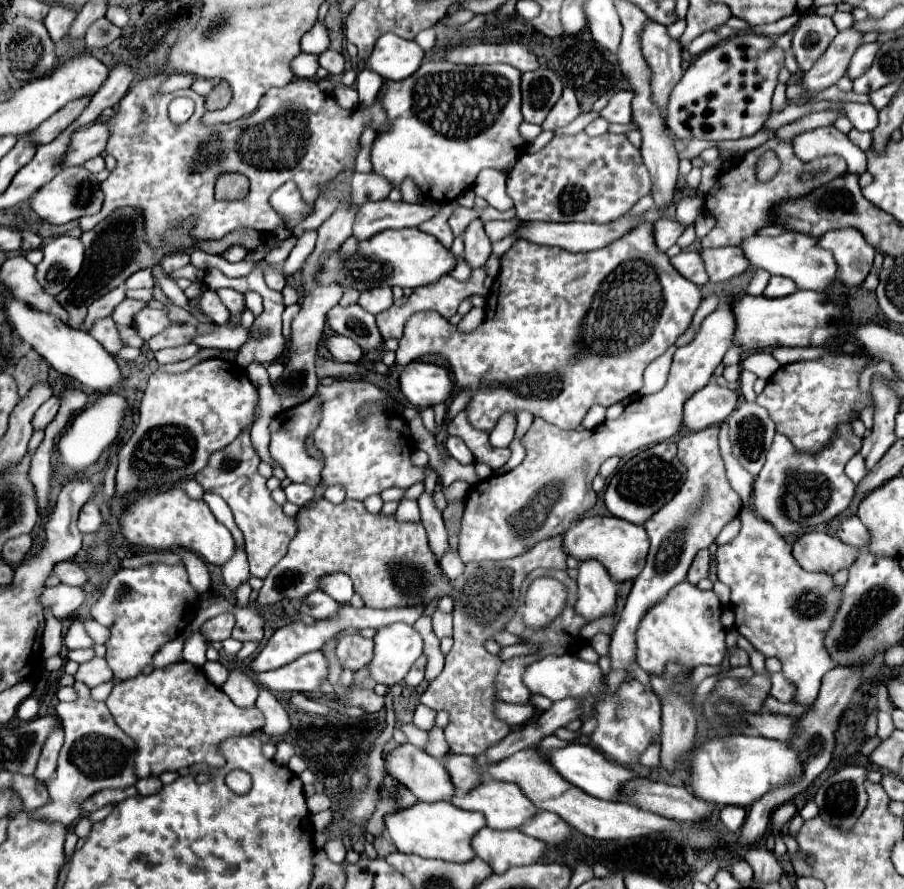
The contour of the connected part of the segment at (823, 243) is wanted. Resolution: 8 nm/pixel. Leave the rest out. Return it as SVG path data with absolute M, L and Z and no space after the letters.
M853 229L829 231L819 239L817 245L831 251L837 261L835 283L841 283L845 287L857 287L869 275L875 249L865 243L859 231Z

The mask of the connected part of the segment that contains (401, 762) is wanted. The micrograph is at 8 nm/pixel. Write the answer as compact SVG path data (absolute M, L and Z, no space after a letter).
M411 743L393 749L393 753L385 757L385 767L395 779L409 787L419 801L449 801L455 795L455 785L451 785L443 761Z

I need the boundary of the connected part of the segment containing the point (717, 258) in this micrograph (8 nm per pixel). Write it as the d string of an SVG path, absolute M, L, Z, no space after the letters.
M739 247L701 249L701 257L705 261L705 269L713 283L737 277L749 267L749 263Z

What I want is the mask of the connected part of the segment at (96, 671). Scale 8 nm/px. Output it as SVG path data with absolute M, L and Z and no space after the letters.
M95 657L87 663L83 663L75 675L75 679L83 681L87 687L97 687L101 683L107 683L107 681L111 681L111 677L113 677L113 671L109 669L107 661L101 657Z

